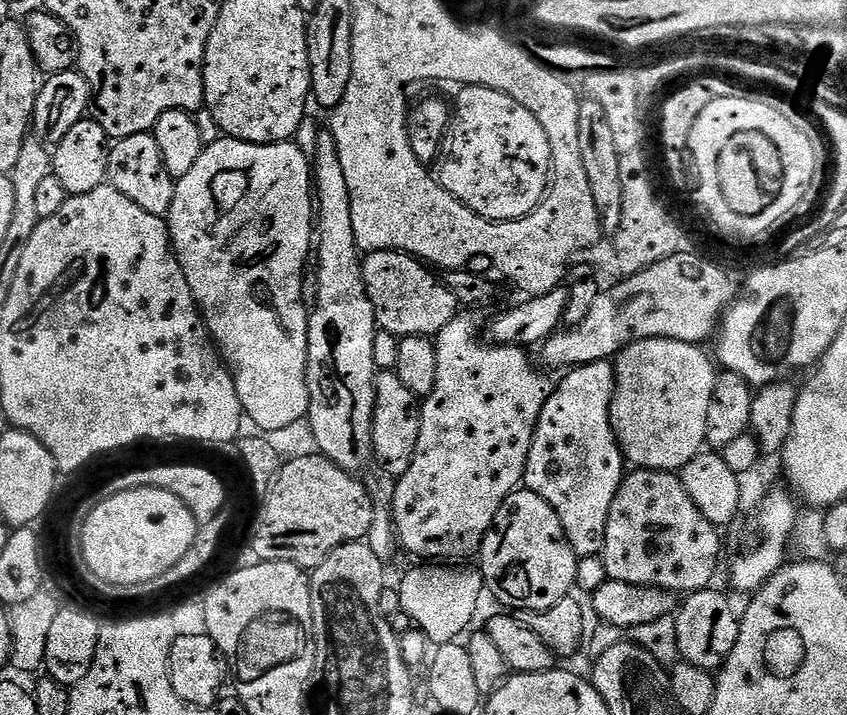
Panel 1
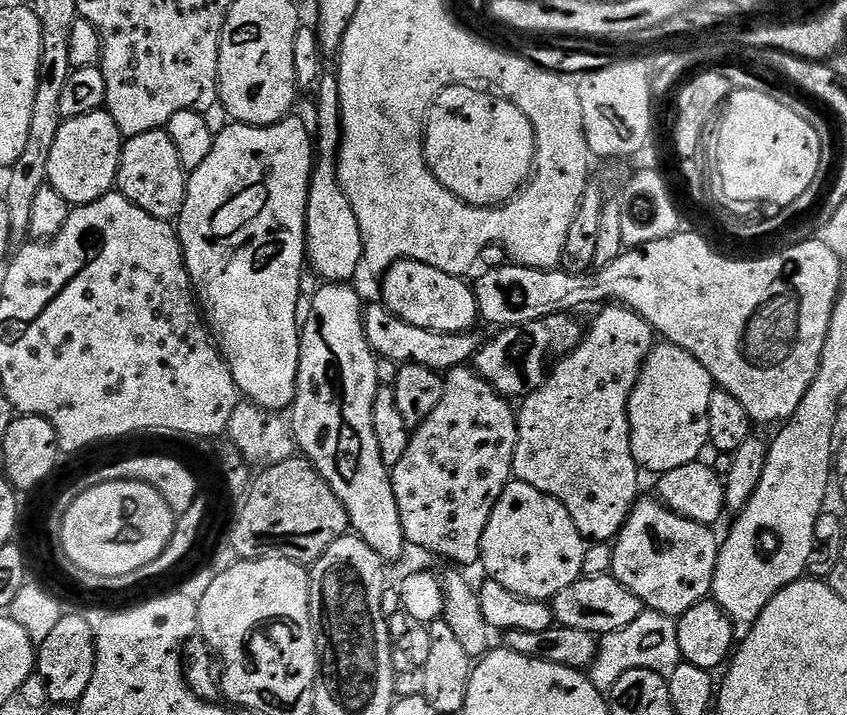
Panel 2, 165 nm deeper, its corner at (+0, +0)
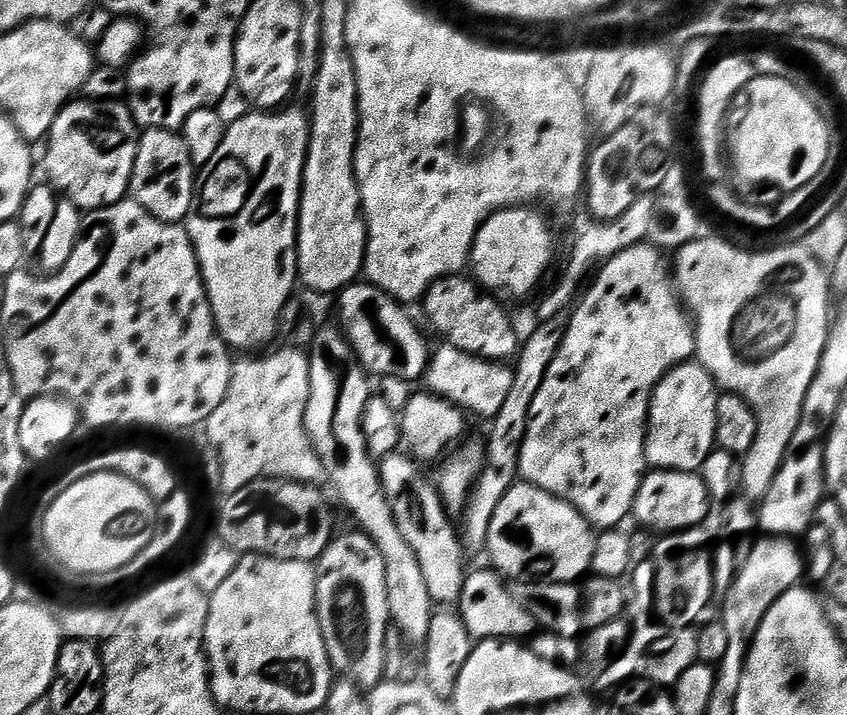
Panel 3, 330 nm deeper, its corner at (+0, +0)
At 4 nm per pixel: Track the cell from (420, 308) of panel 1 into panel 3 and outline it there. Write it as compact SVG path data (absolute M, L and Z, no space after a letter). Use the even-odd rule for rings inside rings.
M457 274L446 276L435 285L424 297L422 309L429 322L444 335L443 339L458 350L484 360L508 362L519 353L522 340L516 337L516 328L499 303L503 304L493 293L481 288L475 279Z

